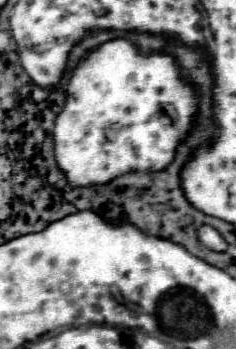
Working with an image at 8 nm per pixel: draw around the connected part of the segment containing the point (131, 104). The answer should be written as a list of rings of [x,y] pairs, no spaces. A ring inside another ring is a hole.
[[[124,38],[110,40],[90,52],[74,70],[66,94],[68,102],[54,124],[54,150],[56,162],[72,186],[106,184],[132,170],[164,170],[172,162],[176,146],[186,136],[198,106],[194,88],[180,80],[178,66],[170,56],[144,56]]]

